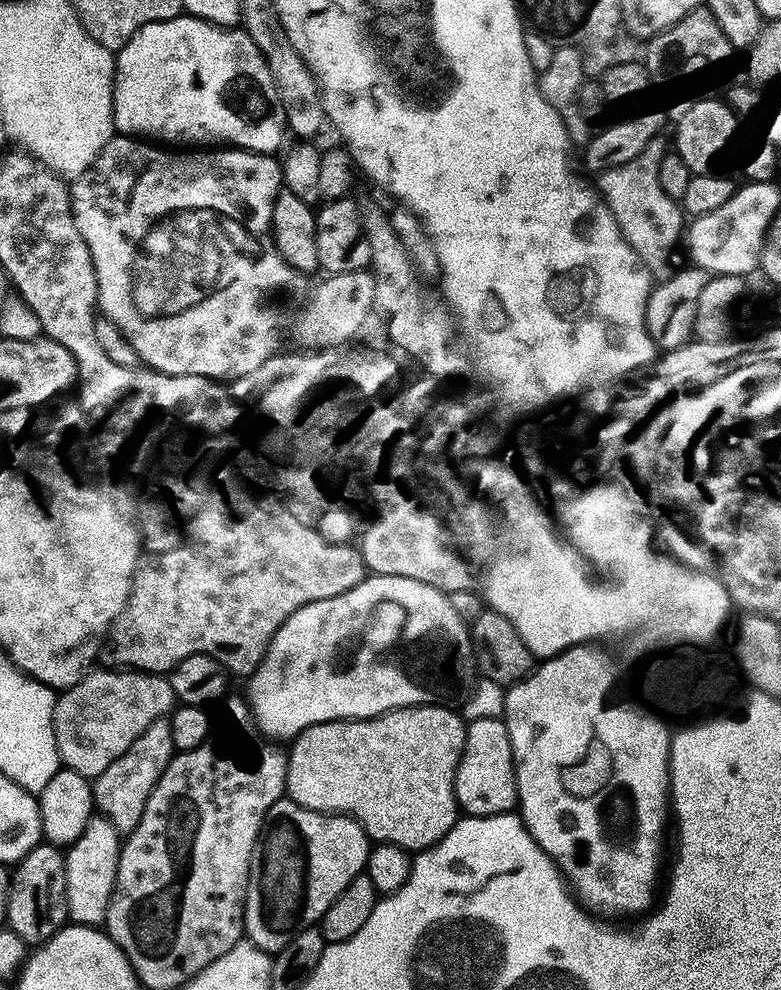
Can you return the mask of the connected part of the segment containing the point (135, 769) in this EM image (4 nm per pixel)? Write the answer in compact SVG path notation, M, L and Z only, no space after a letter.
M156 720L100 776L91 781L92 803L95 811L104 816L120 834L127 834L138 826L138 818L142 818L142 810L152 793L152 787L158 782L160 775L166 770L174 755L172 735L168 720Z

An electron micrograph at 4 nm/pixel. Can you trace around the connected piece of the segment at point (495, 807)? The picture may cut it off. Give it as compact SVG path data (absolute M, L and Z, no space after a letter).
M480 717L467 721L464 730L464 749L456 766L452 789L461 813L469 816L497 816L517 807L516 775L512 769L512 751L508 727L503 719Z

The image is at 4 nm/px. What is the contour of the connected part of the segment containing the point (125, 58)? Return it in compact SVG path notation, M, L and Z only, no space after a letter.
M181 14L173 20L163 20L162 22L150 22L146 26L139 28L122 46L120 51L115 53L116 57L116 80L112 84L112 123L117 133L133 138L143 138L148 142L163 142L168 146L231 146L234 148L247 148L254 152L264 152L267 149L268 140L276 136L276 120L272 116L247 116L244 112L239 112L234 105L228 101L228 90L235 80L253 80L264 92L273 91L272 75L254 42L242 30L236 28L219 28L216 24L208 24L205 20L198 19L197 16Z

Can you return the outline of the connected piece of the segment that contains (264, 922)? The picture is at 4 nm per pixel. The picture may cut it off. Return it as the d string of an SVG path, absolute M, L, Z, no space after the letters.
M282 798L264 812L264 821L250 854L248 885L244 899L244 936L256 948L277 954L292 939L307 928L319 925L326 910L342 894L342 890L364 872L368 861L370 841L364 827L350 816L315 812Z

